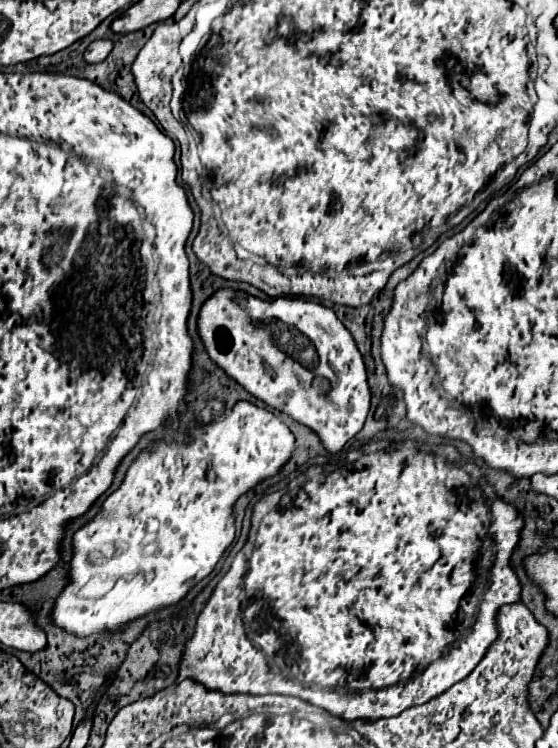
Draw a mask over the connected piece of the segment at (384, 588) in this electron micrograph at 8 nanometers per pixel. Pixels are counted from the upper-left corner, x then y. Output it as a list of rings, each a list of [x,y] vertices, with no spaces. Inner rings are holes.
[[[422,450],[372,452],[342,466],[341,462],[310,465],[304,473],[308,480],[304,480],[302,486],[294,484],[294,492],[282,502],[283,492],[276,491],[254,506],[248,542],[236,554],[228,574],[218,582],[206,608],[198,616],[194,636],[186,644],[178,672],[180,680],[194,678],[210,690],[228,694],[300,696],[352,722],[356,718],[376,720],[398,716],[410,706],[424,704],[466,678],[482,660],[488,646],[498,636],[498,608],[520,600],[520,582],[508,562],[522,528],[522,520],[516,516],[514,508],[493,498],[497,497],[496,493],[484,477],[480,488],[472,484],[480,478],[474,464],[464,464],[464,470],[468,470],[464,472],[446,458],[424,454]],[[482,546],[490,546],[494,554],[498,553],[493,566],[490,564],[492,556],[484,556]],[[484,590],[486,602],[478,602]],[[242,592],[246,592],[244,604],[252,606],[252,610],[246,612],[246,624],[240,610]],[[246,630],[252,634],[252,642],[262,646],[262,650],[250,642]],[[270,662],[280,666],[286,678],[280,672],[272,672]],[[296,680],[312,684],[310,690]],[[318,686],[348,690],[318,690]]]

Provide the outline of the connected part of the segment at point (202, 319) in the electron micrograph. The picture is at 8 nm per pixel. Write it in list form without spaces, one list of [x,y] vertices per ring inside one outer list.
[[[220,288],[202,304],[196,328],[208,356],[228,376],[232,376],[258,400],[268,402],[270,408],[276,408],[292,416],[296,422],[312,428],[328,452],[340,452],[344,444],[362,430],[370,410],[370,386],[366,382],[366,368],[352,334],[344,328],[332,308],[288,296],[262,300],[242,290]]]

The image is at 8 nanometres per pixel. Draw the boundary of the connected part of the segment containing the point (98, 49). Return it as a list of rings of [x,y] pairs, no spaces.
[[[94,40],[86,52],[84,52],[84,62],[88,64],[96,64],[96,62],[102,62],[112,50],[112,42],[110,40]]]

